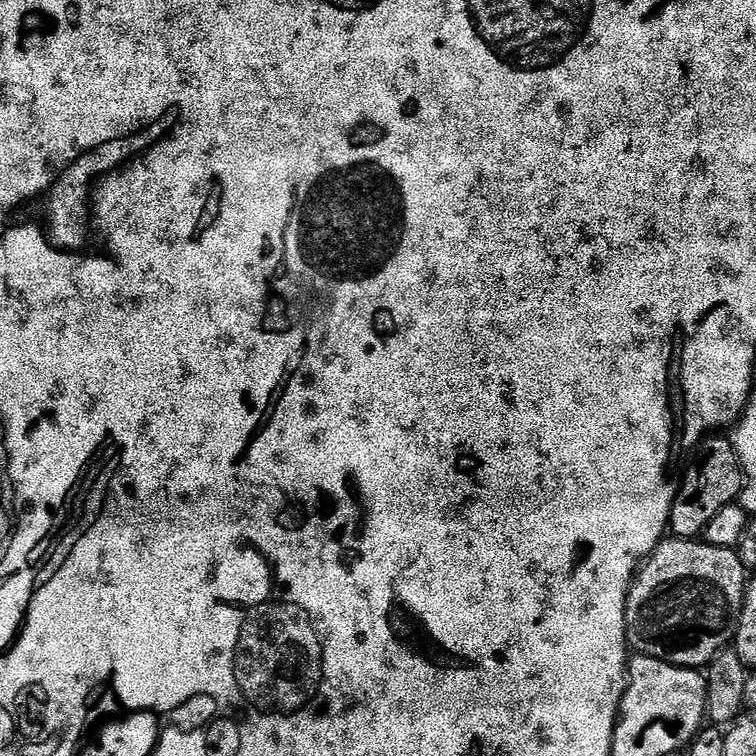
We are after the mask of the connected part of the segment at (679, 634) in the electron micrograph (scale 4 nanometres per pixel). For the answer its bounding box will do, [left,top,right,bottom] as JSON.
[626,538,750,669]

